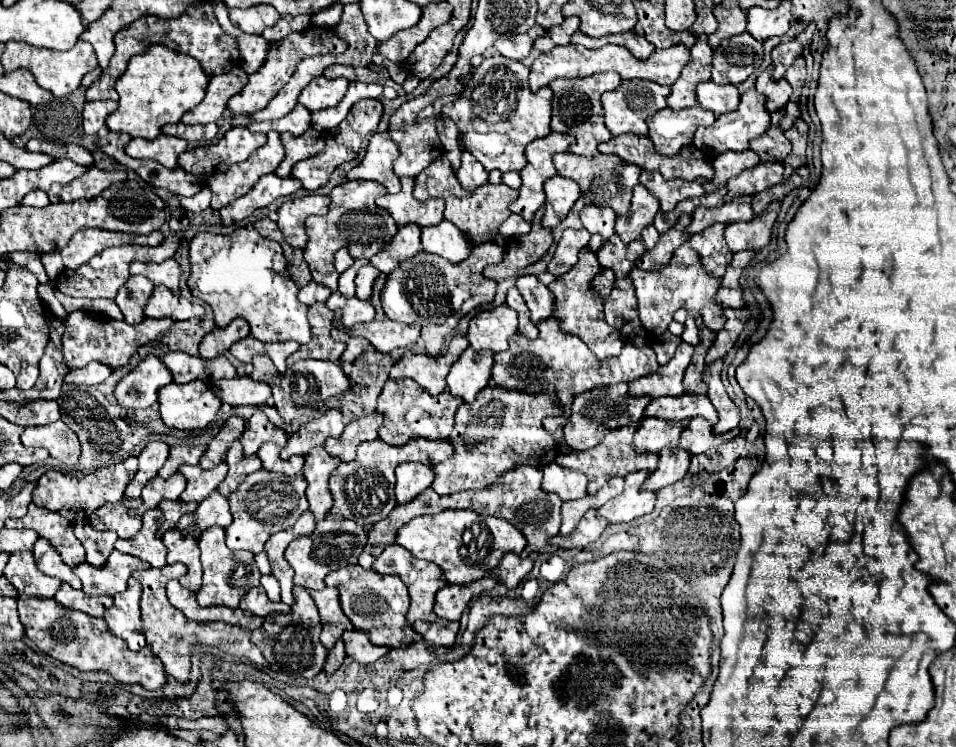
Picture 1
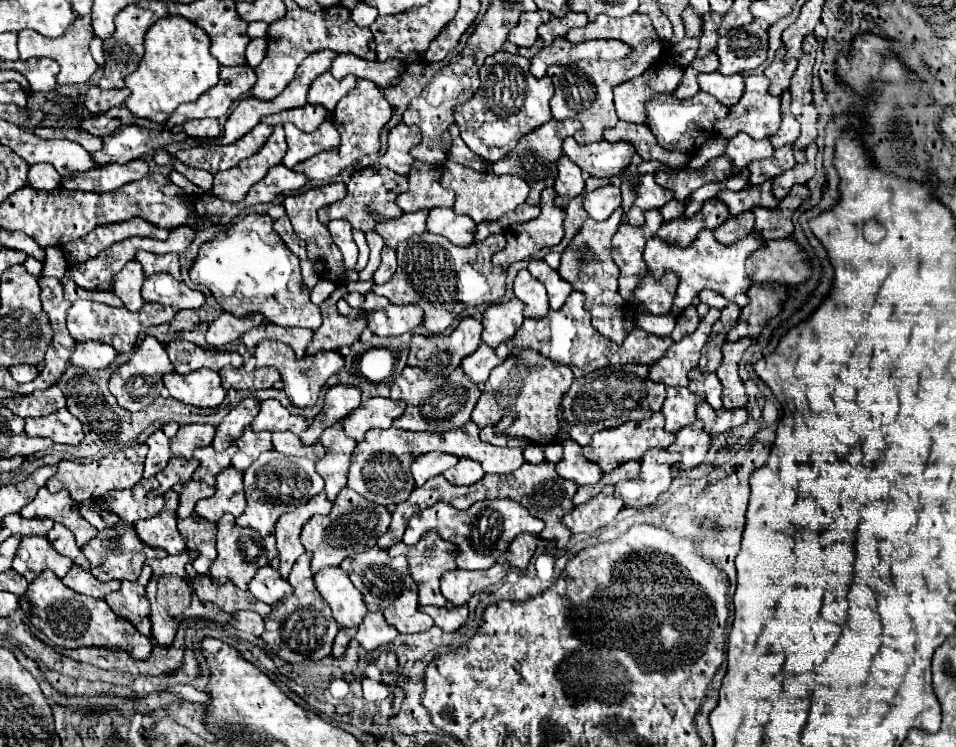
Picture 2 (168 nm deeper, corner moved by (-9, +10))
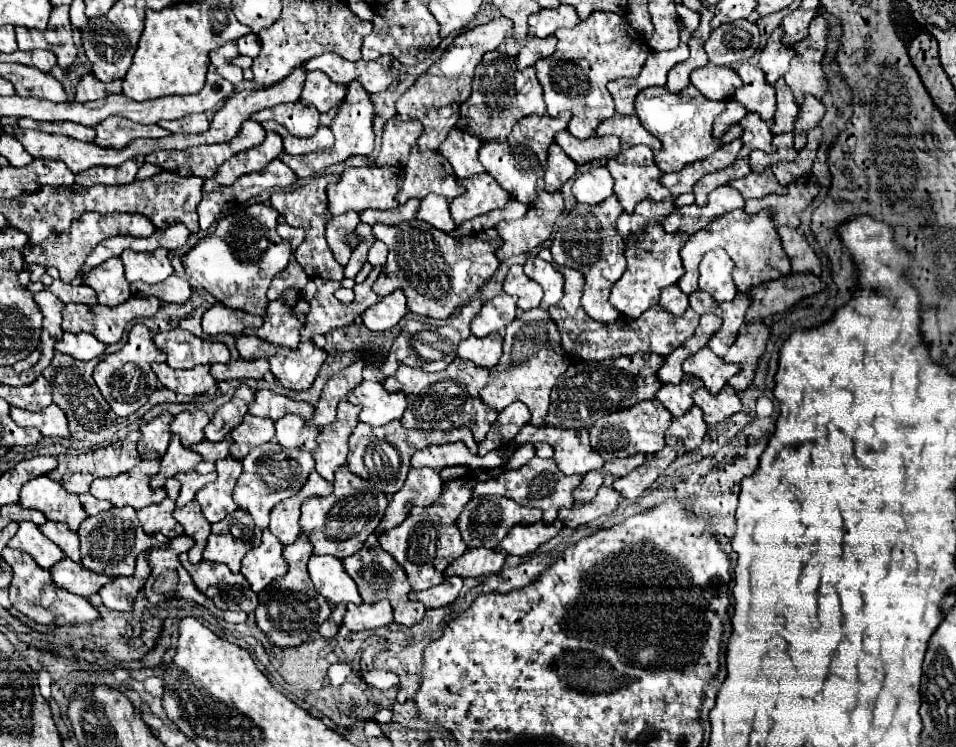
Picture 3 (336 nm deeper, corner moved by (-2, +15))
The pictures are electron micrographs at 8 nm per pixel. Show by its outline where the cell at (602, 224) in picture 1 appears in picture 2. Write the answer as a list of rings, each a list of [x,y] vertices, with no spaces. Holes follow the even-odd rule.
[[[604,186],[584,196],[584,210],[594,220],[608,220],[610,214],[620,206],[620,188]]]

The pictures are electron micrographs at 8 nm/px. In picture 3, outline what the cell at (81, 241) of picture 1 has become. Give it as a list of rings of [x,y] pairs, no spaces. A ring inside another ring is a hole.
[[[83,213],[77,221],[73,221],[69,233],[55,233],[49,235],[45,241],[41,241],[41,245],[29,245],[29,241],[25,243],[23,259],[25,263],[33,265],[39,263],[43,267],[57,267],[59,271],[59,279],[63,283],[73,283],[77,273],[81,271],[81,265],[85,263],[87,255],[95,249],[97,243],[101,243],[103,239],[115,237],[115,235],[131,235],[131,237],[149,237],[153,233],[153,225],[149,225],[147,217],[141,215],[97,215],[97,213]]]

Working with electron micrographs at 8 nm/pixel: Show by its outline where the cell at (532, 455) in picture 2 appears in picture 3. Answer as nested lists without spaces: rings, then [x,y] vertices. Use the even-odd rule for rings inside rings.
[[[523,445],[517,447],[511,461],[507,463],[507,467],[499,467],[499,469],[477,469],[477,471],[469,471],[465,477],[459,477],[457,481],[447,481],[443,483],[443,493],[441,497],[429,505],[429,507],[413,507],[409,517],[395,529],[385,531],[379,535],[379,543],[385,551],[389,551],[389,555],[407,571],[409,583],[415,591],[423,591],[429,589],[433,585],[439,585],[445,579],[445,569],[451,561],[455,561],[457,557],[461,557],[461,553],[467,549],[465,541],[461,539],[461,533],[457,529],[457,517],[461,513],[461,509],[469,503],[471,495],[473,495],[473,485],[493,479],[505,471],[511,469],[521,469],[521,465],[525,465],[531,457],[535,457],[535,449],[533,445]]]

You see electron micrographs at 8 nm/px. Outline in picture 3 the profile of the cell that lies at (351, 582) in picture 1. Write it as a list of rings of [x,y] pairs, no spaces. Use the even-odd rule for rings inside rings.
[[[375,535],[375,543],[373,541],[367,541],[365,547],[361,547],[355,555],[351,557],[345,557],[343,559],[343,565],[347,569],[347,573],[353,577],[353,581],[357,581],[357,587],[359,587],[359,593],[363,597],[365,603],[377,603],[381,599],[389,599],[391,601],[391,607],[395,611],[395,621],[399,625],[415,625],[417,621],[423,619],[423,613],[425,613],[425,607],[421,603],[413,603],[409,601],[409,591],[411,591],[411,585],[407,581],[407,573],[405,569],[401,569],[401,565],[387,553],[381,549],[381,545],[377,543],[377,535]]]

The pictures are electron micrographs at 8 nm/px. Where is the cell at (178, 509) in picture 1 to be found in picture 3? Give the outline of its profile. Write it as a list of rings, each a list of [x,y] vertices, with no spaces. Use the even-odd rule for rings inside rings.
[[[189,471],[189,473],[177,473],[175,477],[177,477],[177,479],[181,481],[181,485],[183,485],[183,487],[181,487],[181,493],[179,493],[179,497],[177,497],[177,507],[183,507],[183,505],[187,505],[189,501],[195,499],[197,491],[199,491],[203,485],[215,481],[215,479],[217,479],[217,473],[201,475],[201,473]]]

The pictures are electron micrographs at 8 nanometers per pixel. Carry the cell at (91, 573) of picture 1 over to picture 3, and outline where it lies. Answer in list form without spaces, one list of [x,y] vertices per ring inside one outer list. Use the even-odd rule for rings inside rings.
[[[113,507],[105,513],[95,517],[87,517],[79,525],[79,539],[81,539],[81,557],[83,565],[95,573],[105,573],[109,577],[117,575],[131,575],[135,569],[135,557],[147,549],[155,549],[165,545],[169,539],[161,533],[145,533],[141,523],[137,521],[137,511],[133,507]]]

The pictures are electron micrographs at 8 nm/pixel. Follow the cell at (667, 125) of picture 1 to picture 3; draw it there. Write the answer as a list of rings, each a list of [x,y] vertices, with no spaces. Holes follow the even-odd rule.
[[[693,85],[679,93],[669,93],[667,87],[649,87],[635,99],[635,113],[641,119],[641,125],[661,141],[661,151],[655,153],[655,161],[663,173],[681,171],[685,165],[711,157],[721,145],[741,137],[739,125],[731,125],[721,139],[713,137],[713,121],[723,109],[723,101],[709,101],[697,89],[693,89]]]

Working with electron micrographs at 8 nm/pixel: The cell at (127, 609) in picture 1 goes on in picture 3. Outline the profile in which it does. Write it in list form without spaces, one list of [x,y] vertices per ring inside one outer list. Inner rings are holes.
[[[145,553],[137,555],[137,567],[135,573],[129,577],[115,577],[107,585],[99,589],[99,595],[105,603],[105,607],[115,611],[131,611],[131,603],[135,601],[137,593],[145,585],[145,581],[151,575],[151,567],[147,563]]]

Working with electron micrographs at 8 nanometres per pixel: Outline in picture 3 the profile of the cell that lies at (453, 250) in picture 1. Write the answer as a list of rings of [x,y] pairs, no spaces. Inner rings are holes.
[[[427,195],[421,199],[421,207],[417,211],[417,219],[431,223],[439,231],[453,231],[455,223],[449,213],[449,201],[441,195]]]

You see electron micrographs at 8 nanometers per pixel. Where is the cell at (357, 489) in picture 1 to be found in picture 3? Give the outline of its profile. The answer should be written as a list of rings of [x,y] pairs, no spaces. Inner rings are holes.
[[[391,421],[389,425],[383,427],[373,427],[373,425],[365,425],[359,423],[349,439],[349,469],[359,475],[365,481],[373,481],[373,479],[385,479],[385,493],[393,495],[397,493],[407,477],[407,471],[411,467],[411,457],[415,451],[425,449],[429,445],[443,445],[443,443],[455,443],[455,441],[463,441],[471,453],[477,455],[477,443],[471,435],[471,429],[453,429],[453,431],[443,430],[422,430],[422,429],[405,429],[401,425],[401,421]]]

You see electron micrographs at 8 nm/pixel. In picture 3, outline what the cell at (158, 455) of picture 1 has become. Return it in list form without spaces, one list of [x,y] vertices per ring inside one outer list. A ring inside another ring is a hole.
[[[163,411],[153,421],[141,427],[141,433],[143,433],[139,439],[141,459],[161,459],[165,455],[171,439],[171,433],[169,433],[171,421],[173,421],[173,415],[169,411]]]

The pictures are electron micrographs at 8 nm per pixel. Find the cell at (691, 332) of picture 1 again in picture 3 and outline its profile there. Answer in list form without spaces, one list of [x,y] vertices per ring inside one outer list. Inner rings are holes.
[[[555,265],[561,275],[565,277],[565,297],[549,307],[549,315],[559,327],[561,333],[561,347],[563,351],[573,357],[573,359],[583,359],[583,361],[603,361],[603,359],[613,359],[619,355],[633,355],[633,353],[657,353],[657,355],[669,355],[673,349],[683,345],[689,337],[693,337],[697,325],[699,325],[700,315],[697,315],[691,307],[685,311],[685,315],[673,315],[661,305],[653,305],[653,309],[647,309],[639,319],[629,319],[629,317],[619,317],[613,325],[603,325],[593,319],[581,309],[581,291],[585,285],[583,273],[577,273],[569,267]]]

